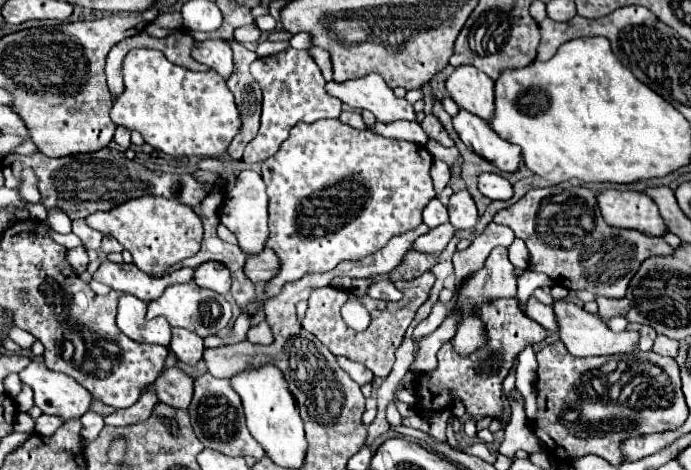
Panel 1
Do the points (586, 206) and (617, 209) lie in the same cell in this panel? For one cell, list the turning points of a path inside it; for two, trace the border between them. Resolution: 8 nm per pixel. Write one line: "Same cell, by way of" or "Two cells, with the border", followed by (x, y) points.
Two cells, with the border (598, 193), (598, 206), (600, 207), (604, 220), (610, 226), (615, 226), (616, 228), (637, 230), (651, 237), (662, 237)

